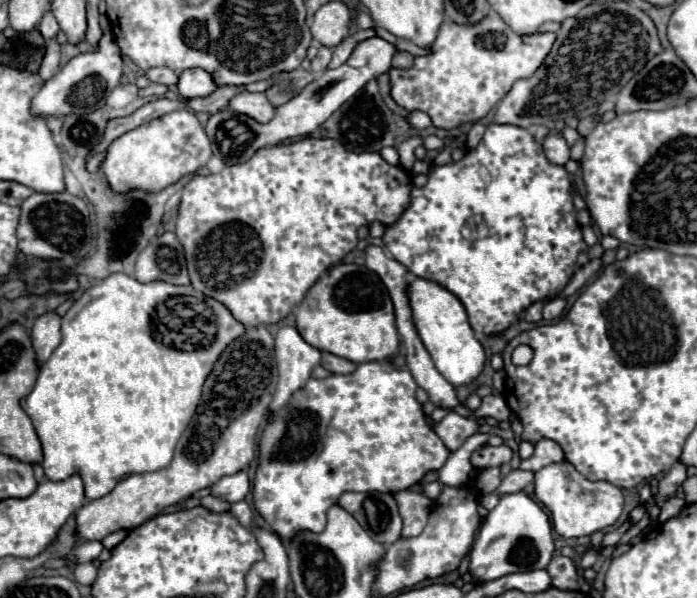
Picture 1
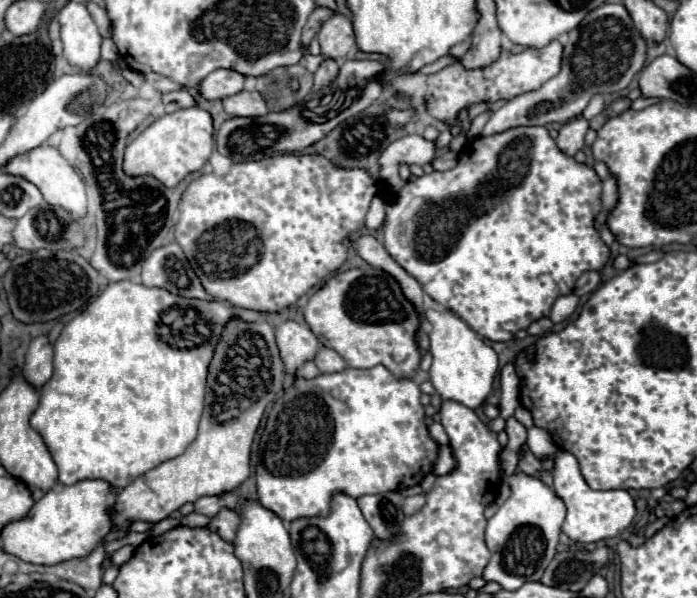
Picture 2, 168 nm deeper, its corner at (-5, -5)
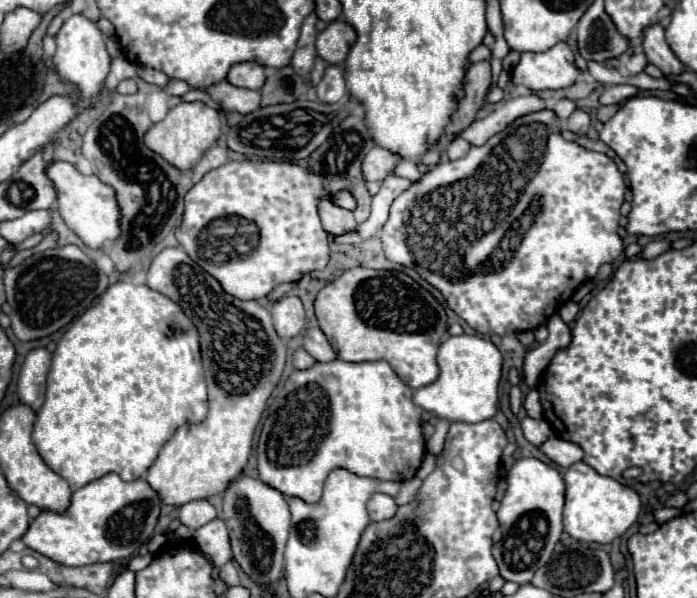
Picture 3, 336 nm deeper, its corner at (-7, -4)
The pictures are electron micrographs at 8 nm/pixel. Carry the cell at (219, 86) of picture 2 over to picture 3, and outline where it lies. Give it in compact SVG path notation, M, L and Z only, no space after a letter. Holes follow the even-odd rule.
M256 62L236 64L228 70L228 76L226 76L226 82L232 82L232 86L250 88L250 90L260 90L264 80L266 80L264 68Z

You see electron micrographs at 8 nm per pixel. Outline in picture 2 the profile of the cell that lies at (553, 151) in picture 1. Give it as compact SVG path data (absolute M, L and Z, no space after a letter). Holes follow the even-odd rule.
M580 115L580 117L564 123L564 127L558 133L556 143L566 155L576 155L576 151L580 151L584 147L586 131L588 131L588 121Z

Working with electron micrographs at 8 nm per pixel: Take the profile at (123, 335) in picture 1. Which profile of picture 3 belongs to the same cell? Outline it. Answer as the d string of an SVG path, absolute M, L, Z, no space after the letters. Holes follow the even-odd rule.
M120 280L120 282L112 284L100 296L98 304L94 304L92 308L88 308L78 320L74 320L70 324L70 328L64 332L64 336L60 338L60 342L56 346L56 352L54 352L54 358L52 358L52 370L48 374L46 400L44 400L44 406L38 410L38 416L36 416L36 422L34 422L32 440L36 444L36 450L44 458L44 462L56 474L60 474L70 484L72 490L82 488L82 484L88 484L92 480L98 480L98 478L102 478L108 472L116 472L126 482L132 482L132 480L144 478L146 470L154 464L154 460L156 460L158 452L162 450L162 446L174 436L174 432L180 426L202 422L206 418L206 412L208 412L206 380L204 380L204 366L202 366L202 358L200 358L200 336L198 336L198 330L196 330L194 322L168 296L164 296L164 294L148 288L146 284L134 284L134 282Z

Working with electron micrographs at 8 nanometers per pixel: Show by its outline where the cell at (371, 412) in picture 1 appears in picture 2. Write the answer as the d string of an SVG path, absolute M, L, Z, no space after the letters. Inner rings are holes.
M376 365L372 369L352 369L346 367L338 373L320 373L314 379L302 379L298 377L290 389L282 393L282 397L272 405L268 413L266 427L260 437L260 461L256 465L256 483L258 483L258 499L264 507L270 507L276 515L280 515L284 521L294 521L298 517L310 517L310 515L326 515L330 511L330 495L334 491L346 491L350 497L358 499L368 493L386 493L386 491L404 491L412 485L418 485L426 473L432 471L432 465L438 457L438 445L428 435L426 423L424 423L424 407L420 403L420 387L412 379L396 379L386 367Z

